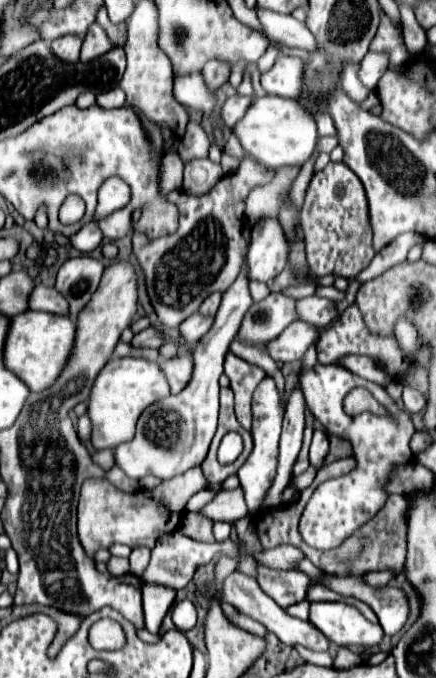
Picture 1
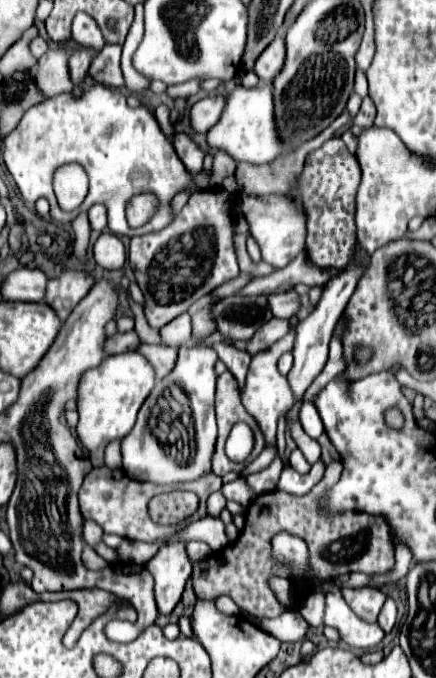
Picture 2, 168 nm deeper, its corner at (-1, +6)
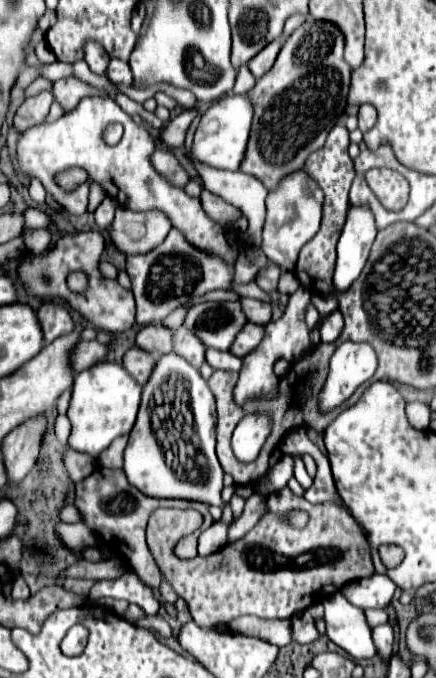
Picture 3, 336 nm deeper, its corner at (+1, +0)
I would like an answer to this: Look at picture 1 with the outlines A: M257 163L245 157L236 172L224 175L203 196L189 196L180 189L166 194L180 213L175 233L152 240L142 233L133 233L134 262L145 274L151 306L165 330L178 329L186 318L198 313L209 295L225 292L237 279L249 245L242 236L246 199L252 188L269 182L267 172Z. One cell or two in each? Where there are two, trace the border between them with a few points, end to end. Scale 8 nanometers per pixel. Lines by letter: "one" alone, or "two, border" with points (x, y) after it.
A: one

